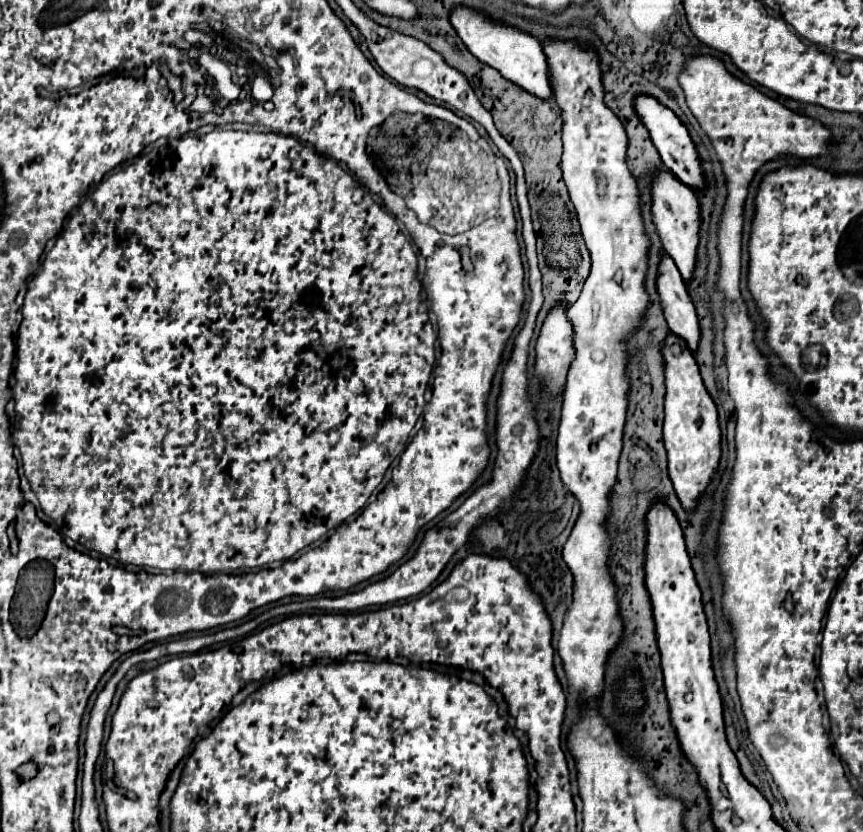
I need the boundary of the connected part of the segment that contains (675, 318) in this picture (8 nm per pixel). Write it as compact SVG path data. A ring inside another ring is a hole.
M661 254L655 286L659 292L659 300L661 300L669 330L675 332L677 336L685 338L687 346L695 352L699 334L701 334L699 320L695 314L695 306L687 294L681 272L677 270L677 266L669 254Z

